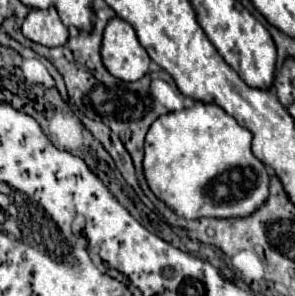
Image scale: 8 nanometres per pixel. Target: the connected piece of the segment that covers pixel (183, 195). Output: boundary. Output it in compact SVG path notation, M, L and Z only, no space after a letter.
M195 102L181 112L169 112L151 124L145 138L145 178L151 192L163 200L177 216L195 218L233 218L253 214L267 198L269 174L265 166L251 152L251 132L241 128L235 118L225 114L219 106Z

